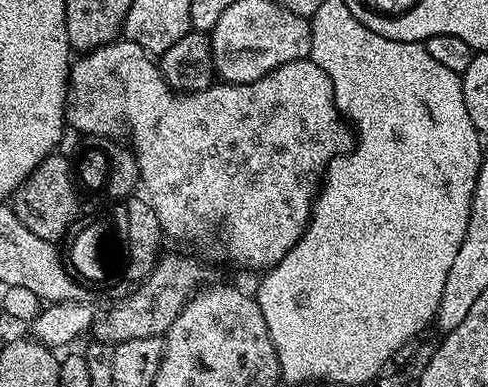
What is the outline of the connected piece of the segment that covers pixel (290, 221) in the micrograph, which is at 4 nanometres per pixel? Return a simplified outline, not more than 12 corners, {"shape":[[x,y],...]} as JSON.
{"shape":[[82,52],[68,124],[121,121],[166,238],[268,271],[355,134],[311,59],[172,89]]}

